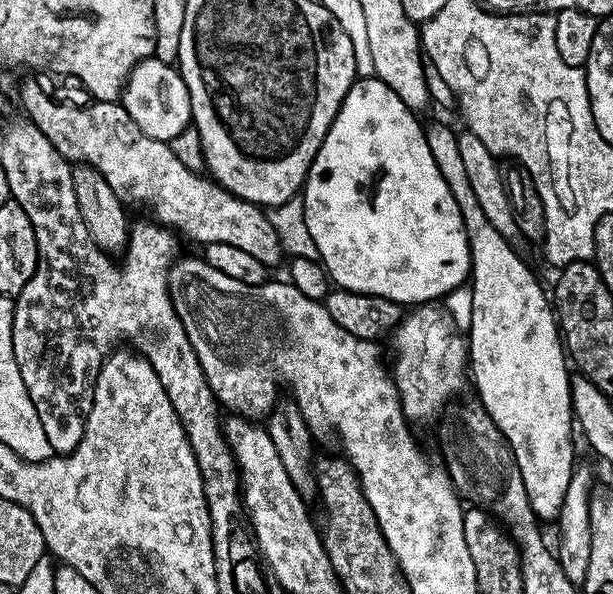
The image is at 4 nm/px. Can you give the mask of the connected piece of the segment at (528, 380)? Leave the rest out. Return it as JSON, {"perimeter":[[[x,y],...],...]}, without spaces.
{"perimeter":[[[436,122],[432,127],[429,125],[425,129],[424,135],[430,144],[434,164],[438,164],[438,172],[442,172],[442,180],[446,180],[446,188],[450,188],[462,212],[472,257],[470,287],[473,292],[473,320],[467,330],[466,341],[470,378],[471,381],[472,378],[476,381],[475,397],[494,420],[494,424],[514,452],[518,472],[522,472],[522,484],[526,484],[530,508],[536,513],[537,519],[559,519],[562,500],[566,500],[566,488],[570,488],[570,476],[574,469],[574,461],[572,462],[574,415],[572,384],[570,373],[568,374],[570,362],[566,357],[553,303],[549,295],[548,298],[544,295],[535,272],[520,259],[519,252],[512,247],[515,245],[504,238],[502,232],[494,228],[494,224],[486,220],[486,212],[482,212],[482,204],[478,204],[478,196],[474,196],[474,188],[470,188],[470,179],[466,176],[462,156],[458,156],[457,131]]]}

